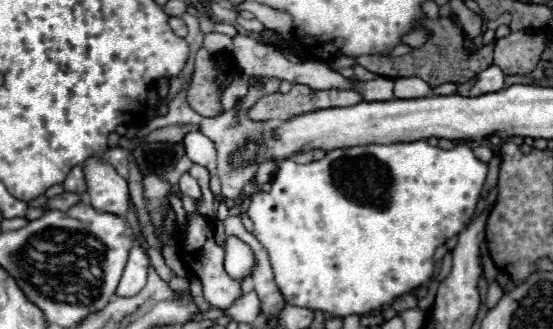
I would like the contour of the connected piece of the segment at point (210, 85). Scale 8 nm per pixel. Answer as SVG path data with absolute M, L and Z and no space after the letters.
M204 47L196 53L196 71L192 75L186 99L190 107L204 115L204 117L216 117L222 113L222 87L216 83L220 75L220 67L232 67L234 59L232 55L210 55Z

